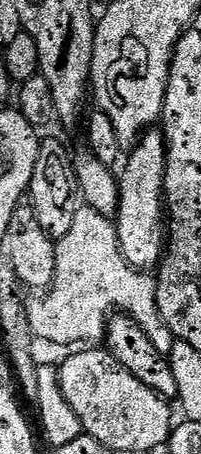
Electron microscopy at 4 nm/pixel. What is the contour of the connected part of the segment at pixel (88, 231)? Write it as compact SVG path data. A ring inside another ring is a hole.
M79 205L76 212L76 220L72 220L72 228L63 238L57 239L54 251L56 252L56 276L50 289L45 291L35 302L31 301L27 308L27 316L30 321L30 333L35 339L43 338L46 342L51 342L54 346L74 346L79 344L94 344L97 340L105 339L106 324L110 321L115 312L130 315L144 328L148 340L156 344L156 350L163 356L169 355L174 347L175 337L158 311L158 301L156 300L156 288L158 283L155 275L150 272L137 270L122 255L122 249L118 243L118 227L113 221L100 212L96 212L91 206Z

